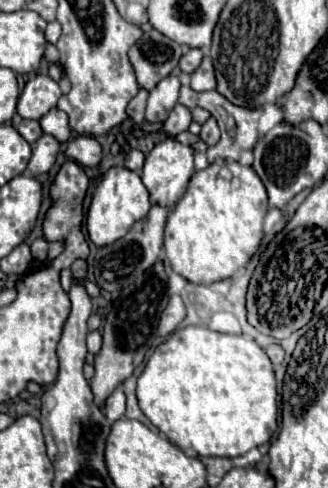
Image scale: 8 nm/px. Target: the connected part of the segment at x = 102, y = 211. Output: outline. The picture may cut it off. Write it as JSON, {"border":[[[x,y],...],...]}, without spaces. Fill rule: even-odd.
{"border":[[[114,166],[102,174],[102,178],[98,180],[98,184],[92,192],[92,200],[90,200],[88,214],[86,214],[88,236],[96,246],[112,244],[118,238],[122,238],[134,222],[144,218],[148,214],[148,210],[150,210],[148,190],[142,184],[140,176],[128,168]]]}

